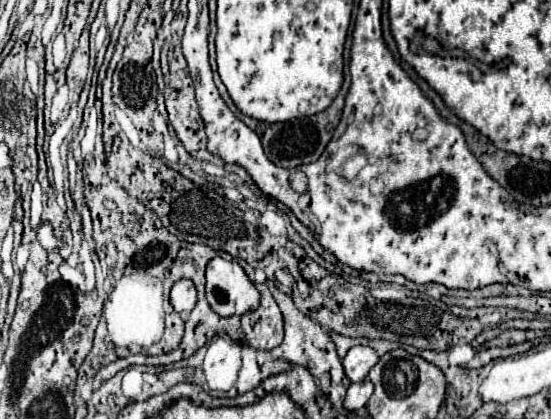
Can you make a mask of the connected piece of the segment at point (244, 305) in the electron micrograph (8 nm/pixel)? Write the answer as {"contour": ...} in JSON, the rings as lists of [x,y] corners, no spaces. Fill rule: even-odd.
{"contour":[[[214,257],[206,265],[206,299],[222,317],[242,315],[260,305],[260,293],[244,269],[236,261],[222,257]]]}

